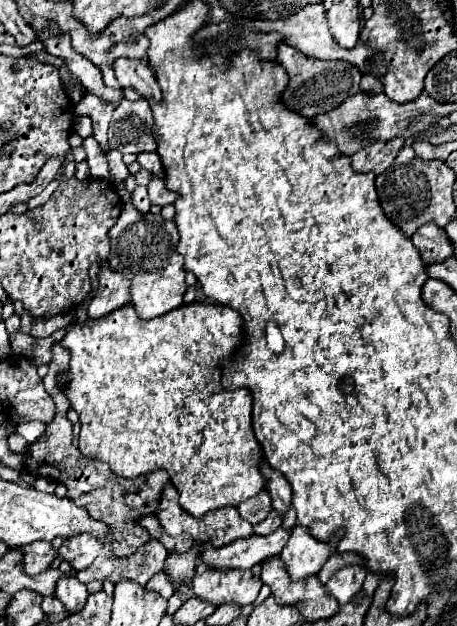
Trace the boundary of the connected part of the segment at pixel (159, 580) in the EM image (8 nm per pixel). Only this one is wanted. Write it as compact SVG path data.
M165 571L155 573L155 575L149 579L147 587L149 587L151 591L159 591L165 599L169 599L169 597L175 593L175 585L171 583L171 579L167 577L167 573L165 573Z

